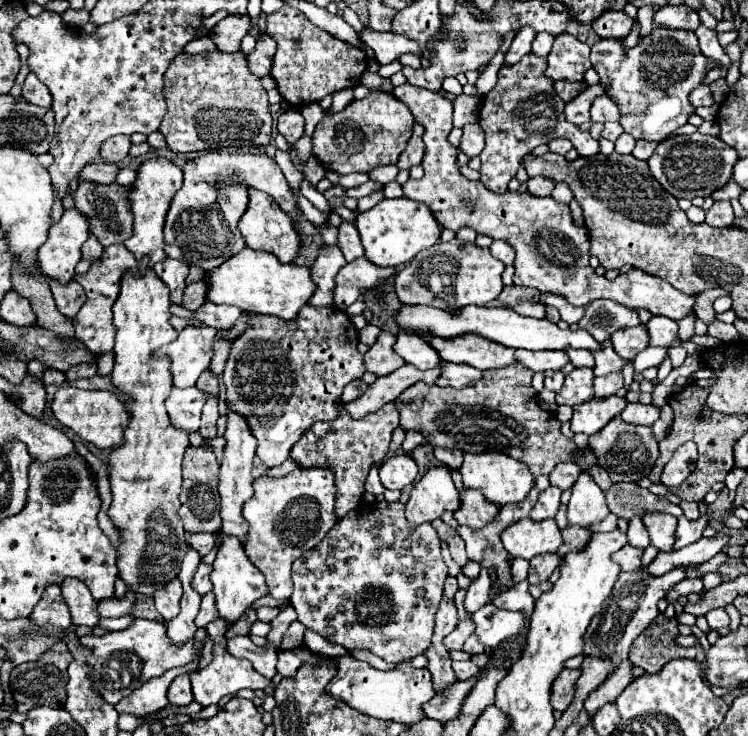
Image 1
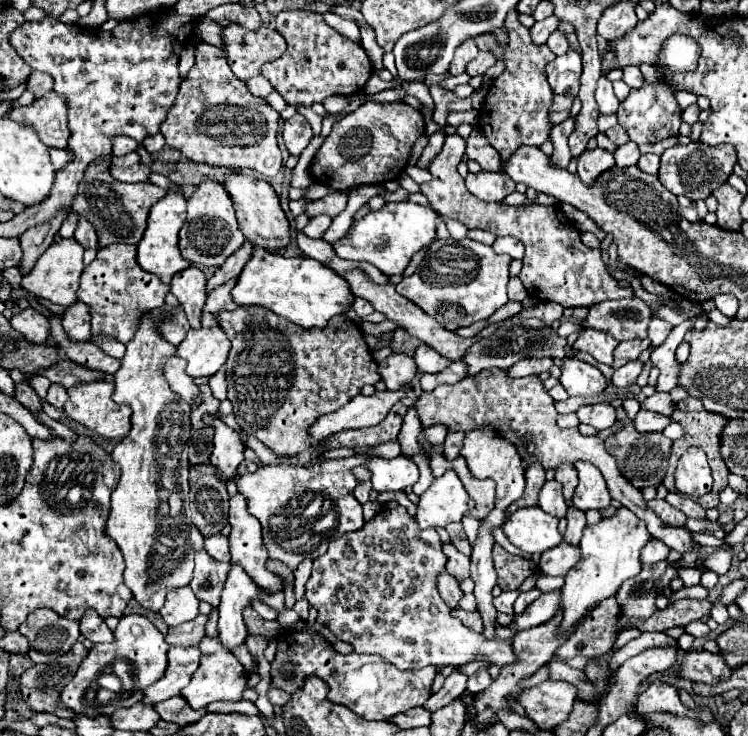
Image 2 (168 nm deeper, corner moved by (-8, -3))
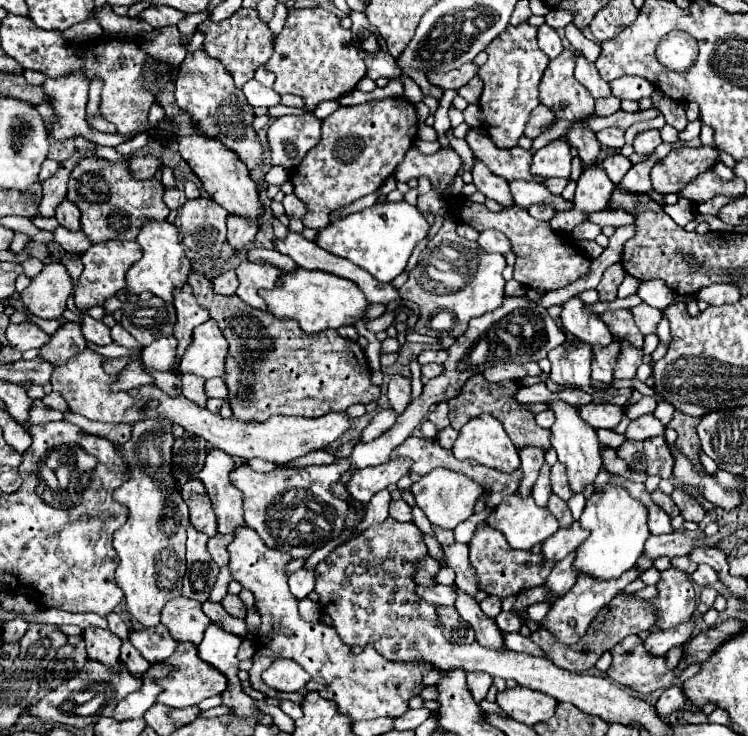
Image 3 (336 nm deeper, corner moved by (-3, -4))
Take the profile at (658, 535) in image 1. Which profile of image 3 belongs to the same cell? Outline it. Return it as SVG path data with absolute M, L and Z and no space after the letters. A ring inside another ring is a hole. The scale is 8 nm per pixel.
M656 490L656 492L652 492L652 500L654 500L654 502L656 502L668 516L678 516L678 514L680 514L678 506L672 502L672 498L670 498L668 494Z

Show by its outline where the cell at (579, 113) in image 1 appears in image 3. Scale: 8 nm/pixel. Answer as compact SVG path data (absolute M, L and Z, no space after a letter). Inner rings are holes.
M554 140L548 146L540 148L530 164L530 172L542 178L554 178L554 176L570 178L570 170L572 170L570 146L562 140Z

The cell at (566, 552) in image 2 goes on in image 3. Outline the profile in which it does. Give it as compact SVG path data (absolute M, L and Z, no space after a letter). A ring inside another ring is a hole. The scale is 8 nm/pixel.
M574 520L570 528L560 528L554 536L544 540L542 554L554 562L560 562L570 552L574 552L584 540L586 540L586 530L578 524L578 520Z

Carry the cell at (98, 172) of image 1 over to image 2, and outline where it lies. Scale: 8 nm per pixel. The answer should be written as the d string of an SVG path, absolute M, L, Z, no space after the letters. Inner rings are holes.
M113 165L109 171L111 171L111 177L113 177L113 179L119 179L119 181L123 181L123 183L147 181L147 177L149 177L149 173L151 173L151 169L149 169L147 165L133 165L133 167L129 167L129 169Z

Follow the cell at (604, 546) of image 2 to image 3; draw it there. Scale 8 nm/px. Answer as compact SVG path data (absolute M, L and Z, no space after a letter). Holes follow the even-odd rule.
M606 482L594 490L580 516L580 524L590 530L590 536L578 548L576 568L580 574L590 574L600 580L618 578L622 572L630 570L640 558L644 542L650 536L646 506L634 500L626 492L626 486L614 482Z

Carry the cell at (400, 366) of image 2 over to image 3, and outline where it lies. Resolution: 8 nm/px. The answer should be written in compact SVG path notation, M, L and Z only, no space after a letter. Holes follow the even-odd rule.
M392 376L390 378L390 384L388 384L388 400L390 400L390 406L394 408L394 412L402 414L408 404L410 404L410 380L404 378L404 376Z

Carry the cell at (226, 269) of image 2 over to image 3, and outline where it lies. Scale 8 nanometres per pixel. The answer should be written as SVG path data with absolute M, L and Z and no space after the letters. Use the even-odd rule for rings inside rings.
M228 216L228 244L234 250L246 250L252 246L258 232L256 220L242 220L242 216Z

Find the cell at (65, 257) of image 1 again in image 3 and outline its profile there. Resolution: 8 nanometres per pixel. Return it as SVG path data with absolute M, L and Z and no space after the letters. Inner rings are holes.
M48 264L44 270L32 278L32 284L20 294L24 308L42 318L56 320L66 310L66 300L72 292L72 278L64 264Z

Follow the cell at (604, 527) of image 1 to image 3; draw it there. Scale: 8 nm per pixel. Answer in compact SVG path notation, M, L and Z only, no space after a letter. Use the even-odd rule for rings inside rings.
M584 494L572 496L572 498L568 500L568 506L570 506L570 512L572 512L574 520L578 520L578 518L580 518L580 514L582 514L582 510L584 510L584 504L586 504L586 498L584 498Z

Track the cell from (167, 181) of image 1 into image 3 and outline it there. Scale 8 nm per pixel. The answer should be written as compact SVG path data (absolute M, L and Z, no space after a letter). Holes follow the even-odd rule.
M150 220L142 228L142 232L138 234L138 244L142 246L144 256L128 270L128 274L126 274L128 288L132 292L136 292L136 294L148 290L148 292L152 292L154 296L158 296L158 298L162 298L166 302L174 302L174 290L182 288L186 284L186 278L188 278L188 274L192 270L190 260L184 254L184 246L178 240L176 226L168 224L166 220L164 222Z

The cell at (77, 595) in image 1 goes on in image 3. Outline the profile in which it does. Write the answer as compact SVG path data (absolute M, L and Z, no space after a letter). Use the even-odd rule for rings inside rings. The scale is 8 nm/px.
M88 628L84 630L84 642L86 642L86 652L90 660L98 660L106 666L118 666L120 660L120 638L112 634L110 630L102 628Z

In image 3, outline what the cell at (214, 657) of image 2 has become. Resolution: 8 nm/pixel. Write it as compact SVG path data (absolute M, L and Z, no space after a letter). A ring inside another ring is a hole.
M182 642L178 644L178 648L174 650L174 656L170 656L170 660L162 660L162 664L172 666L172 670L164 676L154 680L156 684L162 686L162 692L158 696L158 702L172 706L172 708L188 708L188 706L196 706L200 700L222 694L226 690L226 676L222 676L218 670L214 670L210 664L202 662L198 658L198 650L194 644L190 642Z

